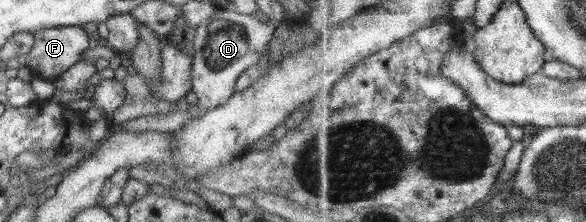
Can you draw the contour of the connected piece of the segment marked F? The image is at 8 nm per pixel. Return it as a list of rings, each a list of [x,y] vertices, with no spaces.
[[[61,26],[55,28],[43,28],[32,33],[34,43],[21,61],[27,65],[33,77],[43,80],[53,80],[78,61],[79,56],[88,47],[88,34],[82,26]]]

